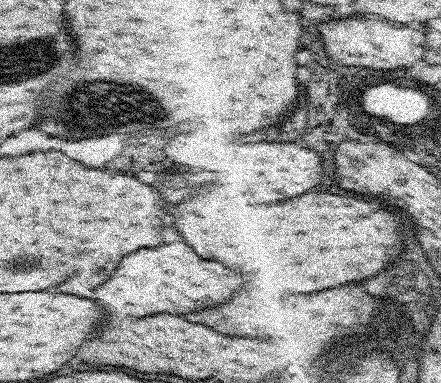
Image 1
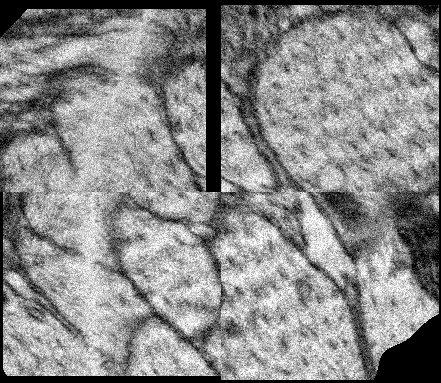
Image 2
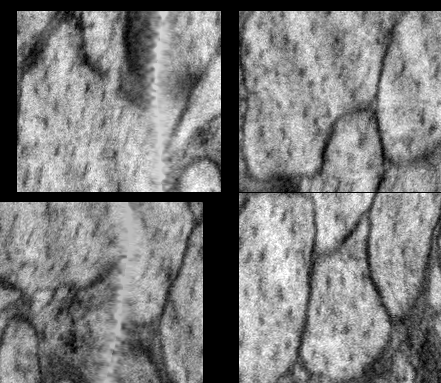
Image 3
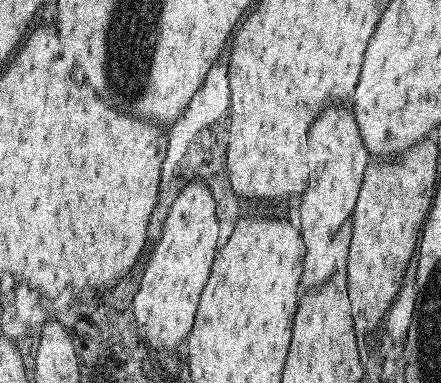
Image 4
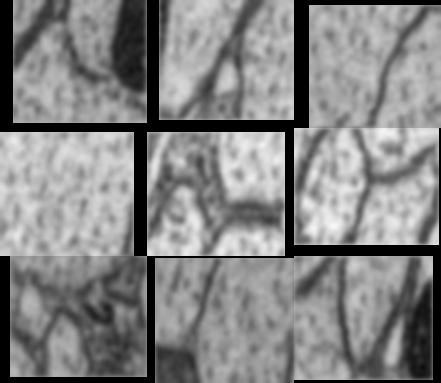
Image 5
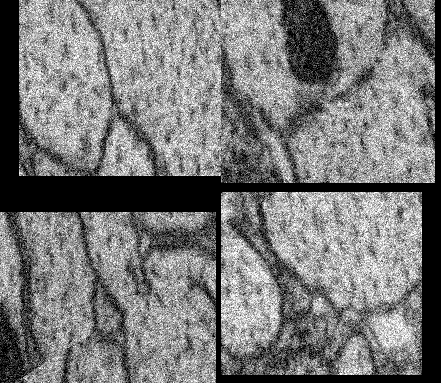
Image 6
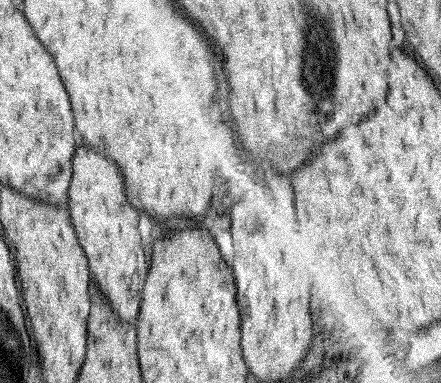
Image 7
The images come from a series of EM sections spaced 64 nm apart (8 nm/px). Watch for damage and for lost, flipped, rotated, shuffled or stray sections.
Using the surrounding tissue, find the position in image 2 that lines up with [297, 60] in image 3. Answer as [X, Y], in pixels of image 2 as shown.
[285, 317]

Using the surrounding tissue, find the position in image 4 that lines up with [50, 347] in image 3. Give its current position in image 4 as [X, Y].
[83, 342]

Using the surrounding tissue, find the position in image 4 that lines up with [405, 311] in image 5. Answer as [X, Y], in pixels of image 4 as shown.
[410, 300]

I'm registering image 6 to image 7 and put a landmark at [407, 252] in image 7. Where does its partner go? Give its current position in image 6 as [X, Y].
[378, 245]

